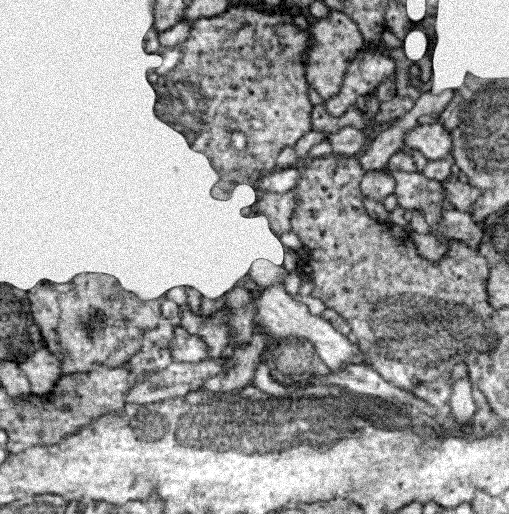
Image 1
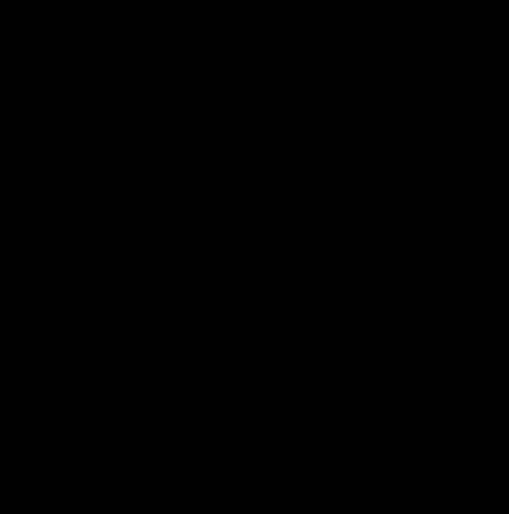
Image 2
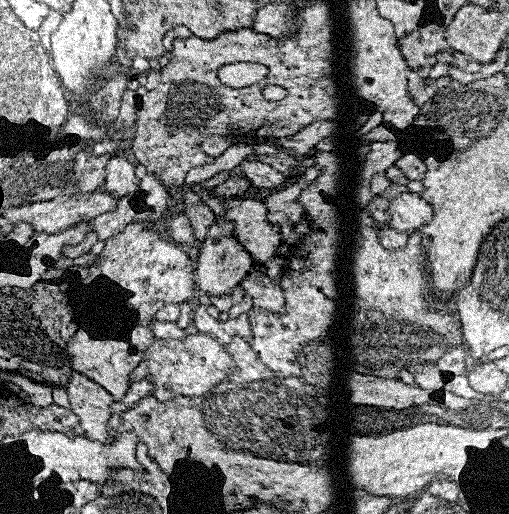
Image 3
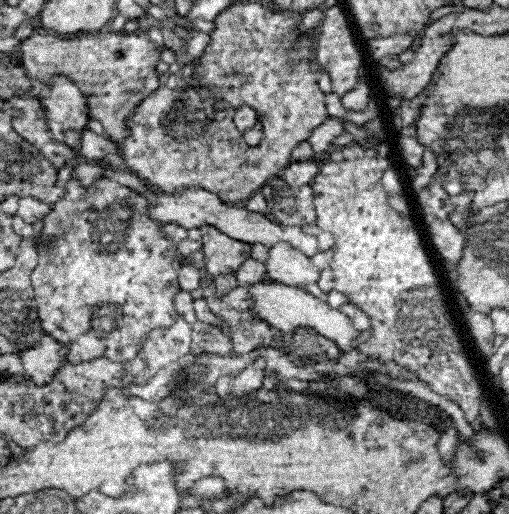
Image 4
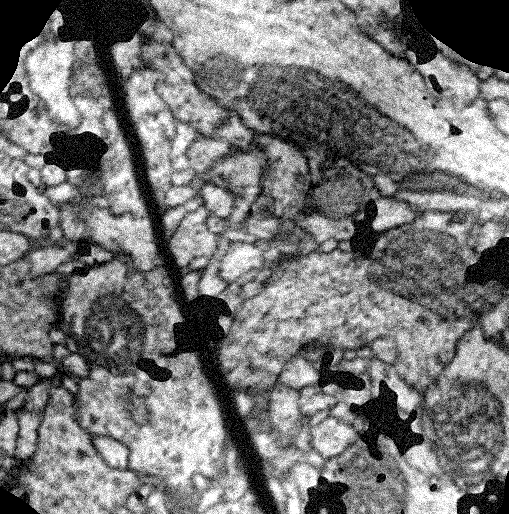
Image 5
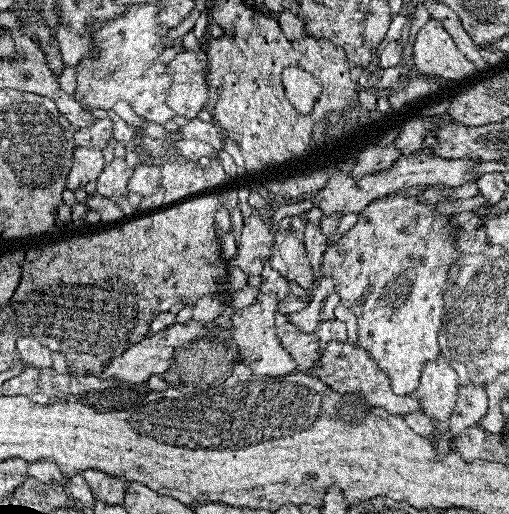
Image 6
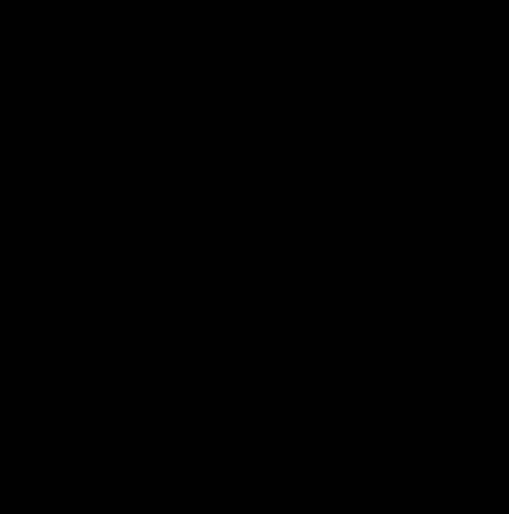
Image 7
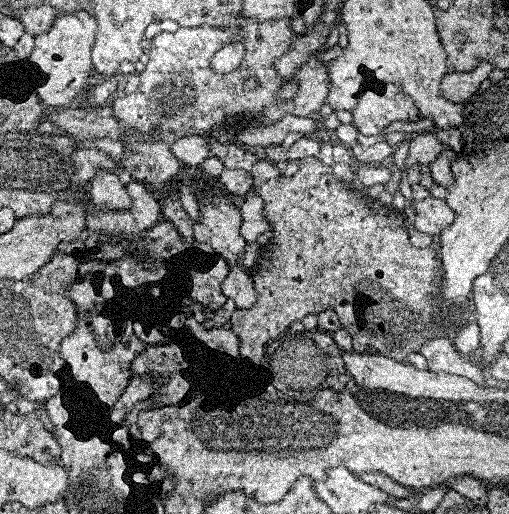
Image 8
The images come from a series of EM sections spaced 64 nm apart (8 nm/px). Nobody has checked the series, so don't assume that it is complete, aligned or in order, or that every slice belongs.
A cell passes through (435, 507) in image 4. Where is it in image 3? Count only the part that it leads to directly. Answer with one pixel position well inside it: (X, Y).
(368, 507)

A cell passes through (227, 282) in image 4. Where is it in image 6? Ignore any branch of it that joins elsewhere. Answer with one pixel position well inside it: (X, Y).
(291, 305)

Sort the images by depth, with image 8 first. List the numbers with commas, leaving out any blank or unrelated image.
8, 3, 6, 5, 1, 4

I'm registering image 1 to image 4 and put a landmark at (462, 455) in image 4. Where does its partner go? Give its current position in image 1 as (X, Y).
(438, 467)

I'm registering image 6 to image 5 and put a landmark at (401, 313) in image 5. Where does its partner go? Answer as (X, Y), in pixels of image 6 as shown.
(79, 266)

